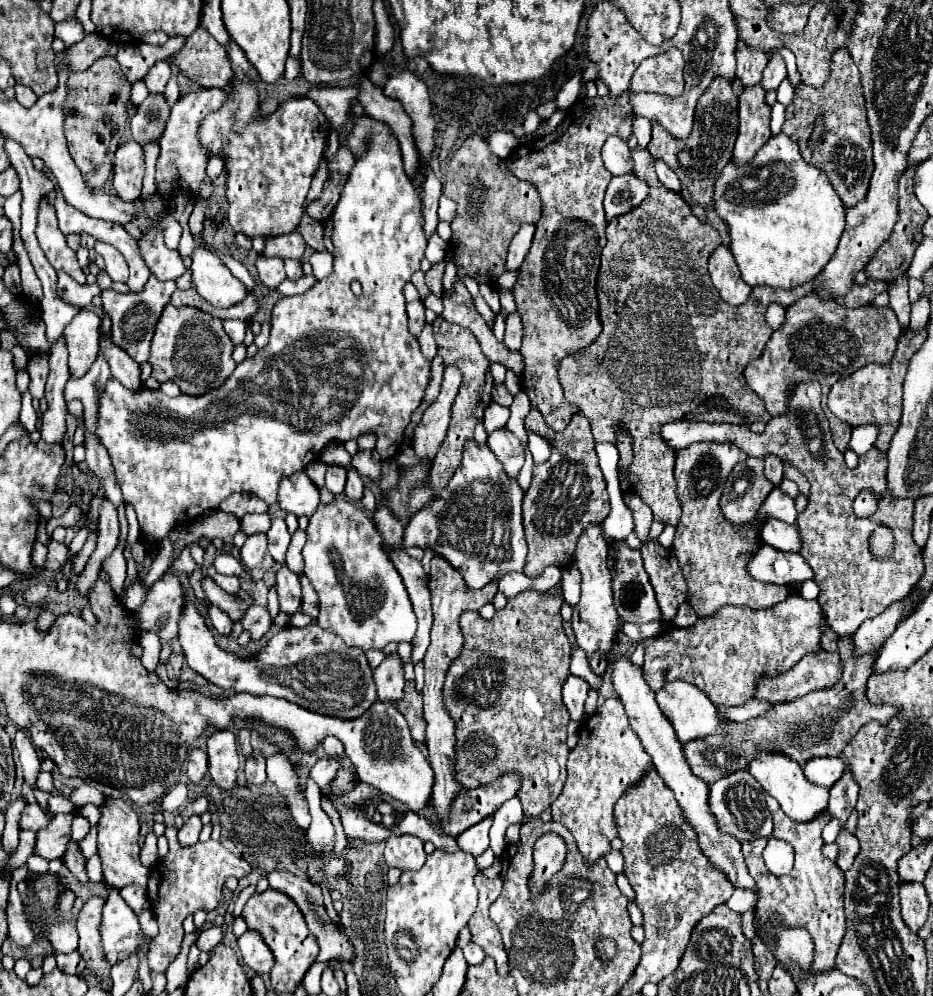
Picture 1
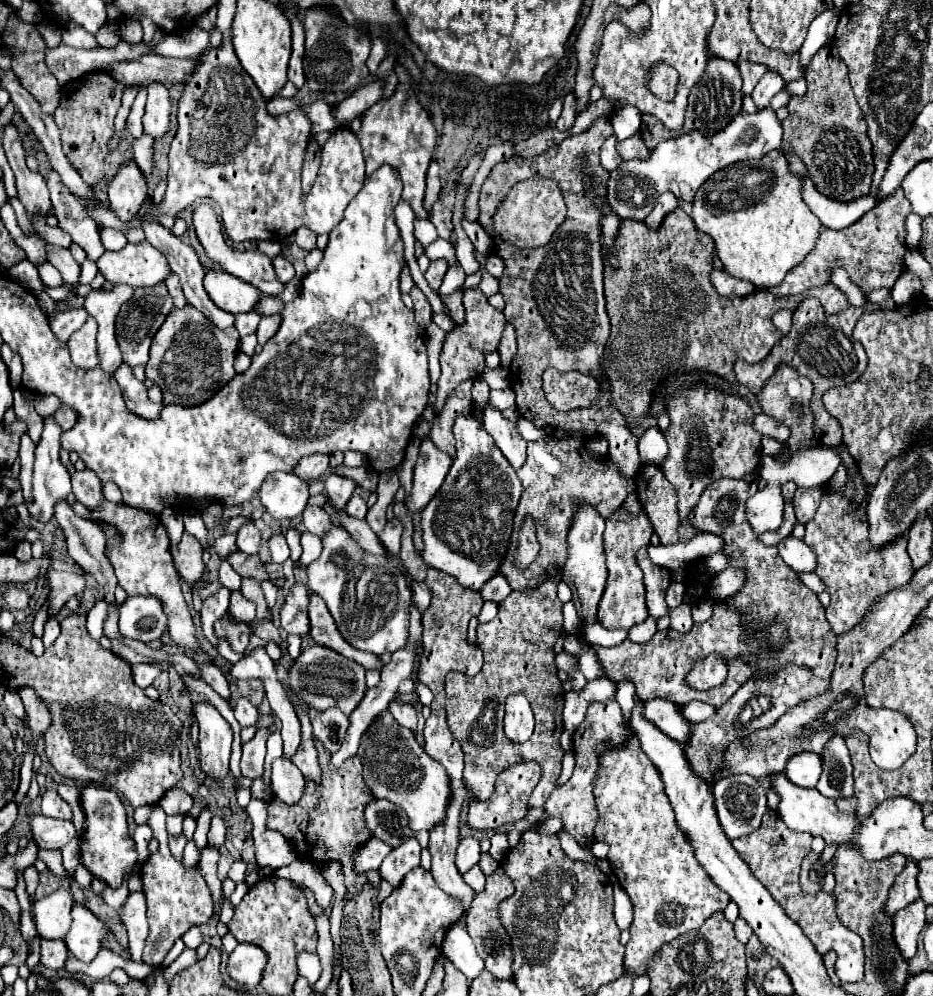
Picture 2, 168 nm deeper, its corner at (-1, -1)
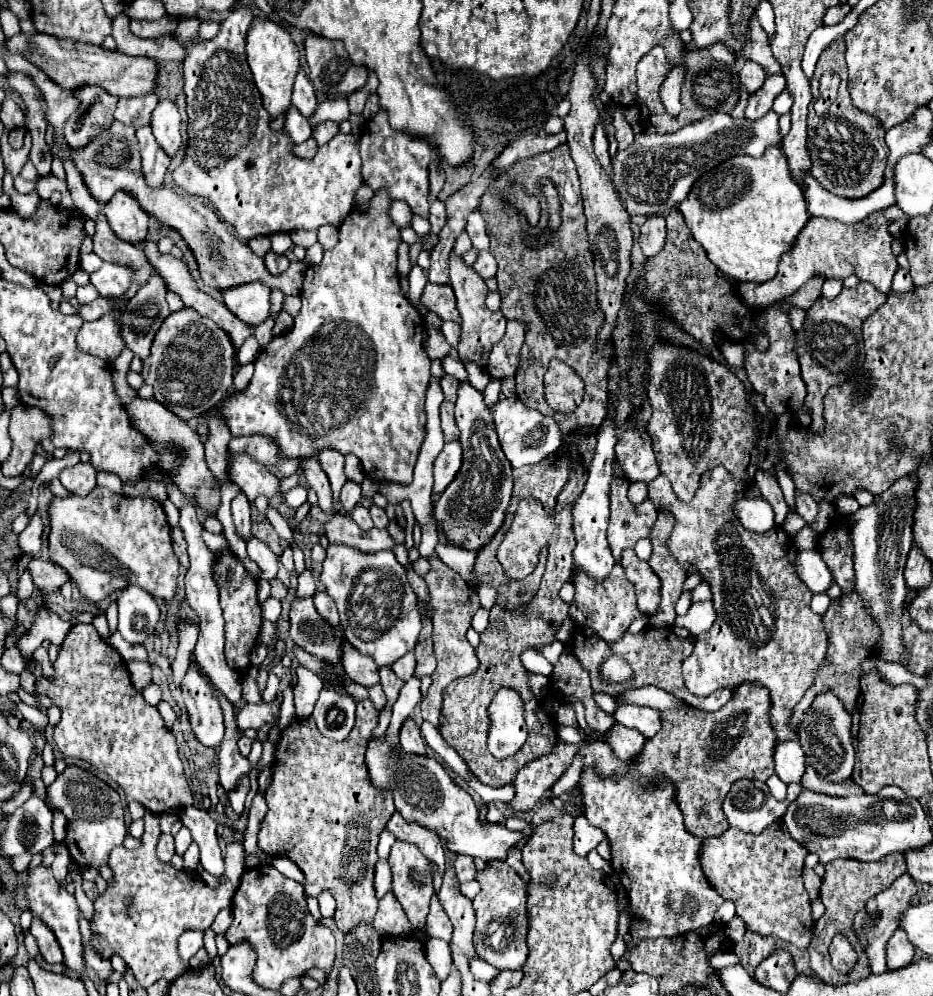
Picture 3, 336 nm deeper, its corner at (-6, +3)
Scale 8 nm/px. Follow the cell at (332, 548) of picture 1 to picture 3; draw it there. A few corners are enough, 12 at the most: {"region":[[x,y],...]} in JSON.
{"region":[[329,545],[319,579],[345,639],[383,667],[421,611],[391,551]]}

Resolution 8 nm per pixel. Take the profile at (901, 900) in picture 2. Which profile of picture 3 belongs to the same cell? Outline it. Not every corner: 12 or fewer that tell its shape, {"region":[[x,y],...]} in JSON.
{"region":[[909,873],[871,897],[853,931],[873,975],[887,971],[885,943],[917,893]]}

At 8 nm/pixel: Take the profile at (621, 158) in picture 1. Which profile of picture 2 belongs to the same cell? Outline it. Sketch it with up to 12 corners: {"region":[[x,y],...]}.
{"region":[[612,135],[600,149],[600,163],[614,171],[622,163],[616,149],[618,139]]}

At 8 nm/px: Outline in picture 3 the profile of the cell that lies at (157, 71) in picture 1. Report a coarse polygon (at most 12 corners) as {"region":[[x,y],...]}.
{"region":[[167,99],[153,111],[151,127],[169,157],[181,147],[181,117]]}

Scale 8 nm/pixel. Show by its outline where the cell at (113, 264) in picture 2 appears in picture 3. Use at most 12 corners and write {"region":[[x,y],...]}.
{"region":[[103,263],[91,273],[101,297],[121,297],[133,271]]}

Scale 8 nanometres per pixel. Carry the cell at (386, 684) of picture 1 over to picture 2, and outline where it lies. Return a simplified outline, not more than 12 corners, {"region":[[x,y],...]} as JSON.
{"region":[[390,701],[388,711],[408,729],[416,729],[416,711],[412,705]]}

